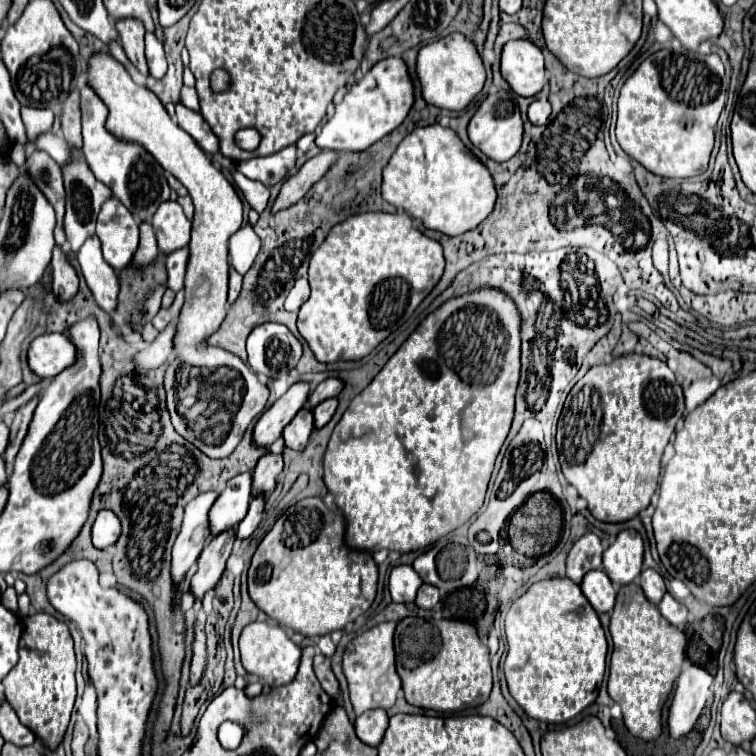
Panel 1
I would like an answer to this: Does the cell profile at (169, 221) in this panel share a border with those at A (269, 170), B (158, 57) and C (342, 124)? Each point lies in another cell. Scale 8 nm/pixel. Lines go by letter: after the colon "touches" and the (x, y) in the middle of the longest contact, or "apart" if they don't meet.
A: apart
B: apart
C: apart

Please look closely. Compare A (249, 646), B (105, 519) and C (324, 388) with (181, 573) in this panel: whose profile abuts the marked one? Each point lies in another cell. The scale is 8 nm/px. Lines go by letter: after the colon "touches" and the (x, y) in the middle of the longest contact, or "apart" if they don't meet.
A: apart
B: apart
C: apart

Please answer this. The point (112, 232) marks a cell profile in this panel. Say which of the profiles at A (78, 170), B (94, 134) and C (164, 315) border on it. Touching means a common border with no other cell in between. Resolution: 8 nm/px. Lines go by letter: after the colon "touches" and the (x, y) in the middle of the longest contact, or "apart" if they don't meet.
A: touches (98, 212)
B: touches (126, 208)
C: apart

